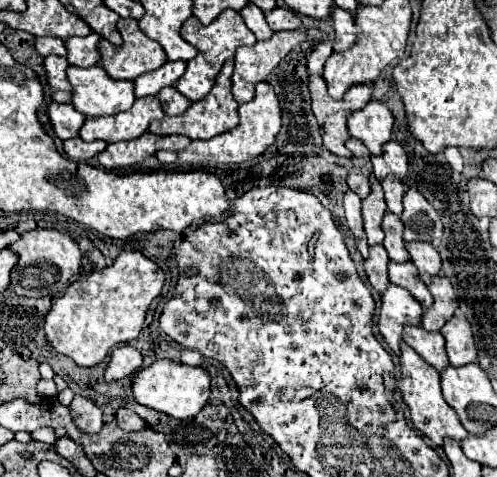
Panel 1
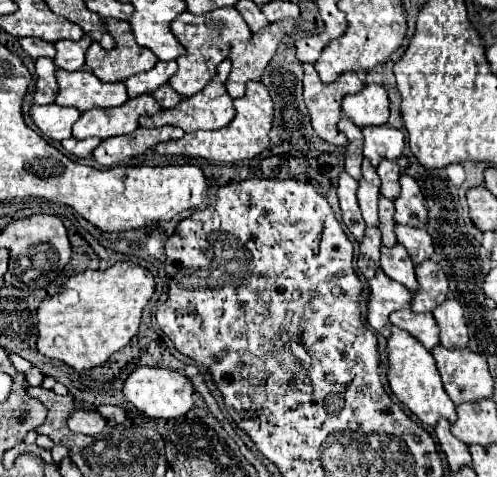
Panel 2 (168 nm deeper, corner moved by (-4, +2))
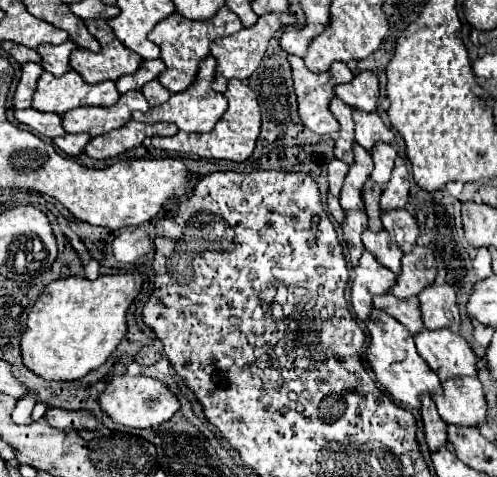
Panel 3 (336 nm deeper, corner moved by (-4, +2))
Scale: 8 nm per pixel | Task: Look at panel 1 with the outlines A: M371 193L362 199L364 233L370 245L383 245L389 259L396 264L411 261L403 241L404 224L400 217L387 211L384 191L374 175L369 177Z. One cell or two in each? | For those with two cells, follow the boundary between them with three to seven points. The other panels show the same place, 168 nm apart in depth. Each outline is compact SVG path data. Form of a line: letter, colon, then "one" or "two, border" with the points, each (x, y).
A: two, border (387, 211), (381, 221), (382, 244)

